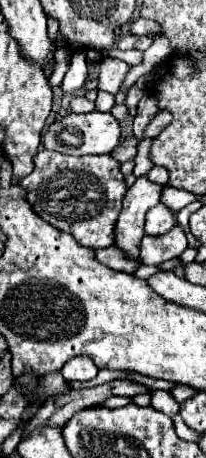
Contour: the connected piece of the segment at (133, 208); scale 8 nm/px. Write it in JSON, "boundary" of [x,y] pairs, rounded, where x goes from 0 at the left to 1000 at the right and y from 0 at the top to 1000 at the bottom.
{"boundary":[[[680,384],[612,419],[592,441],[592,463],[563,485],[563,537],[583,537],[621,559],[670,563],[670,533],[699,515],[699,467],[777,441],[796,406]]]}

